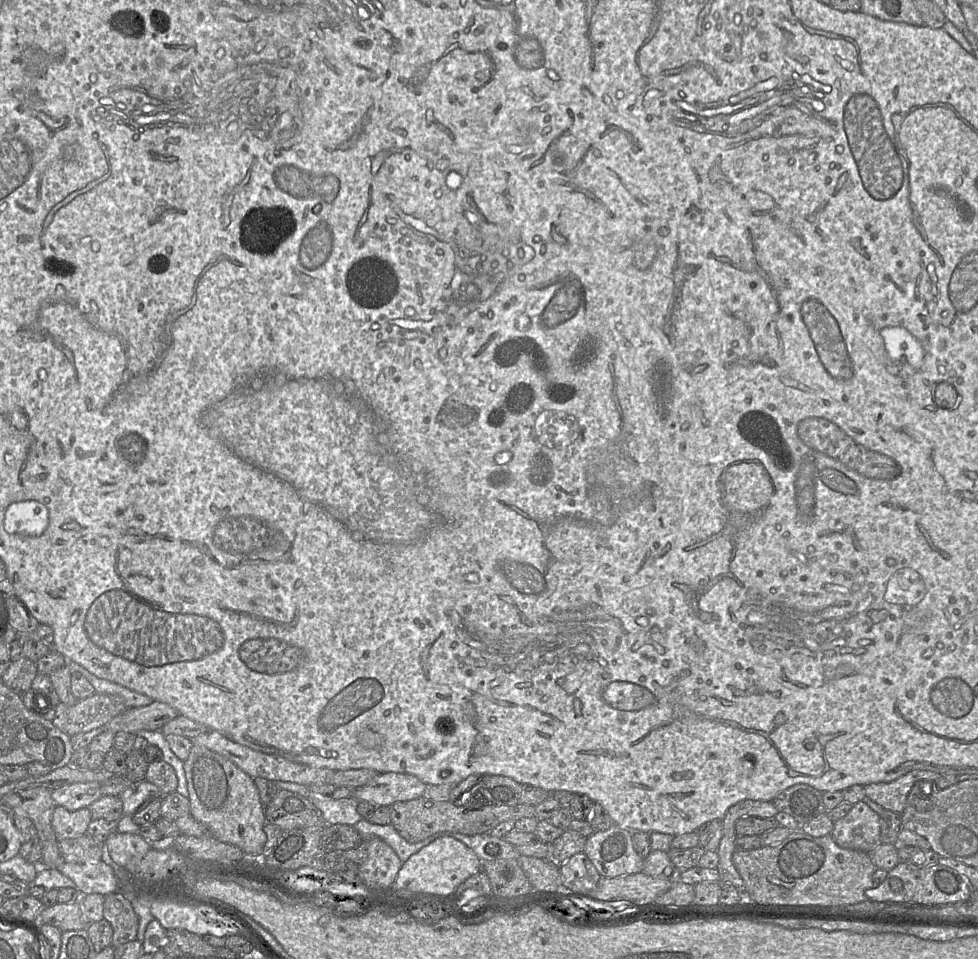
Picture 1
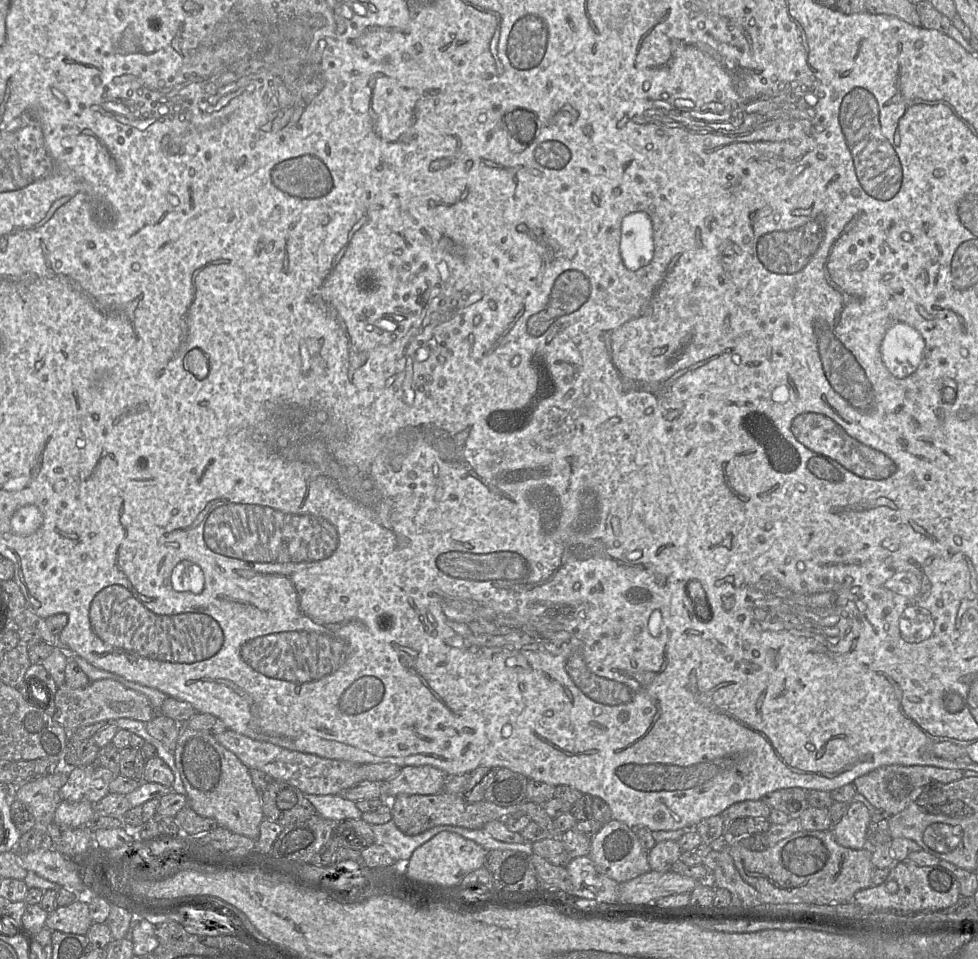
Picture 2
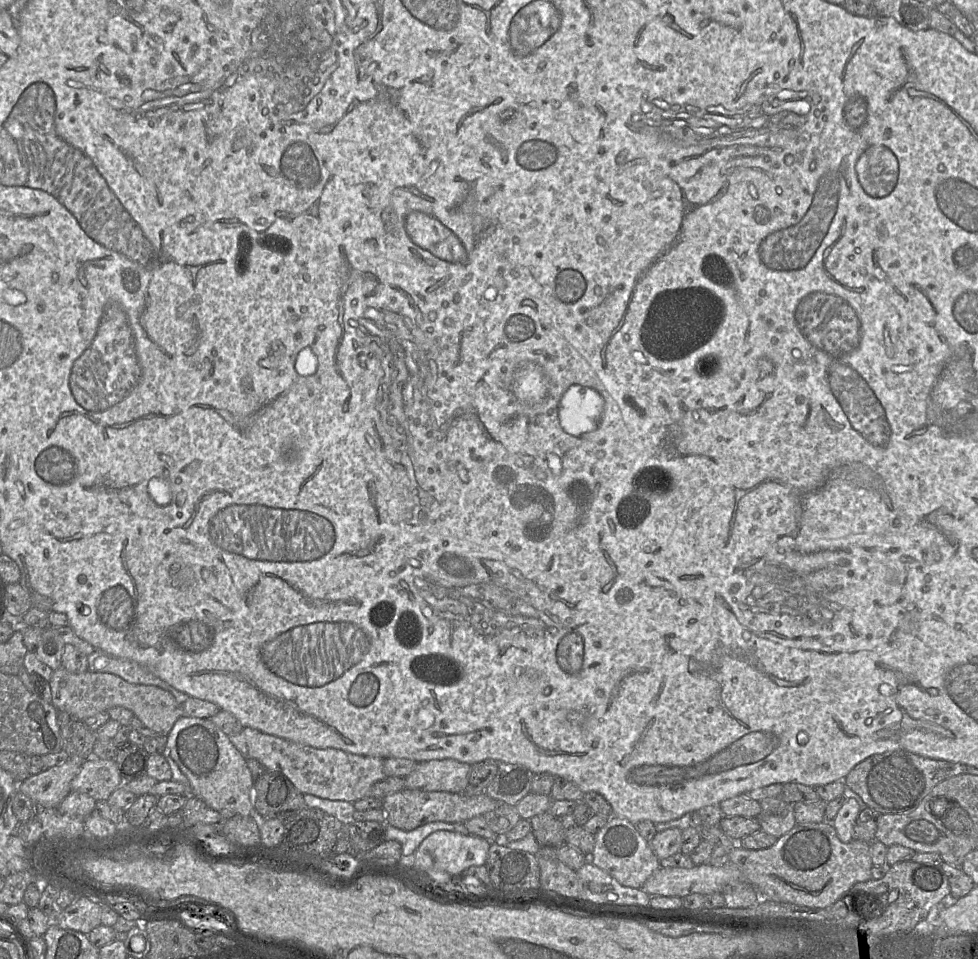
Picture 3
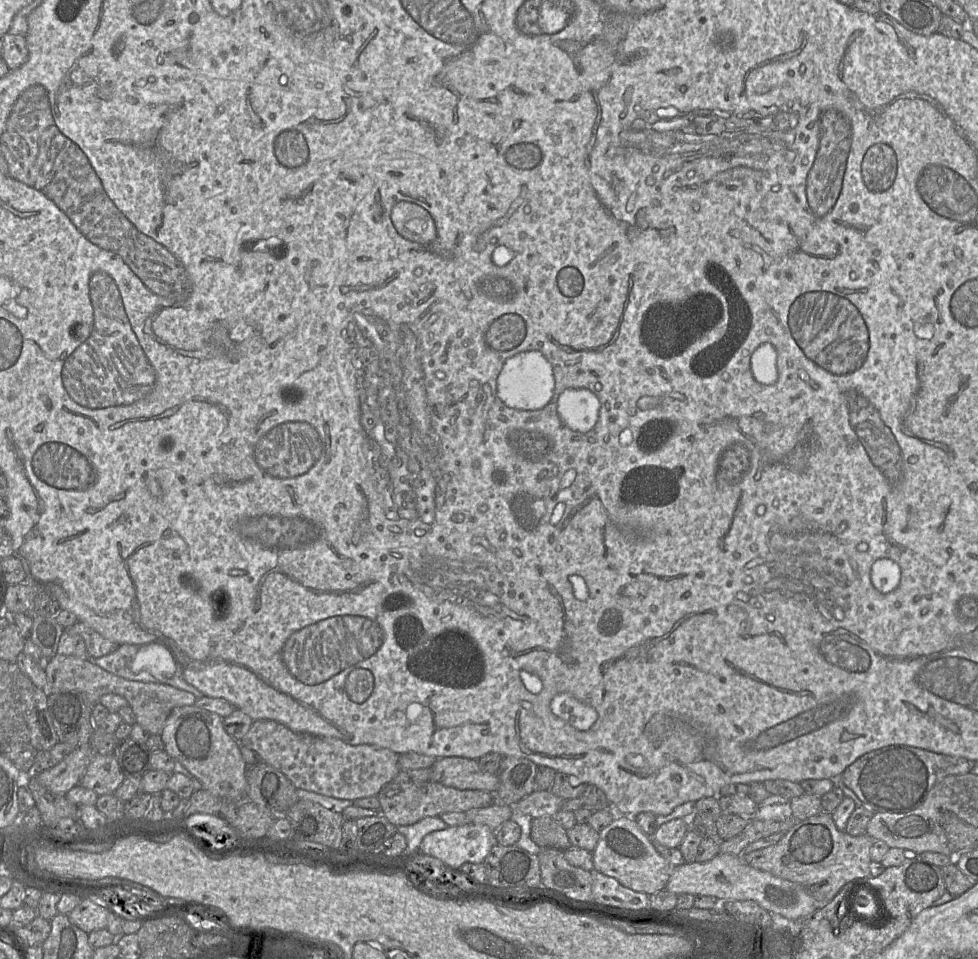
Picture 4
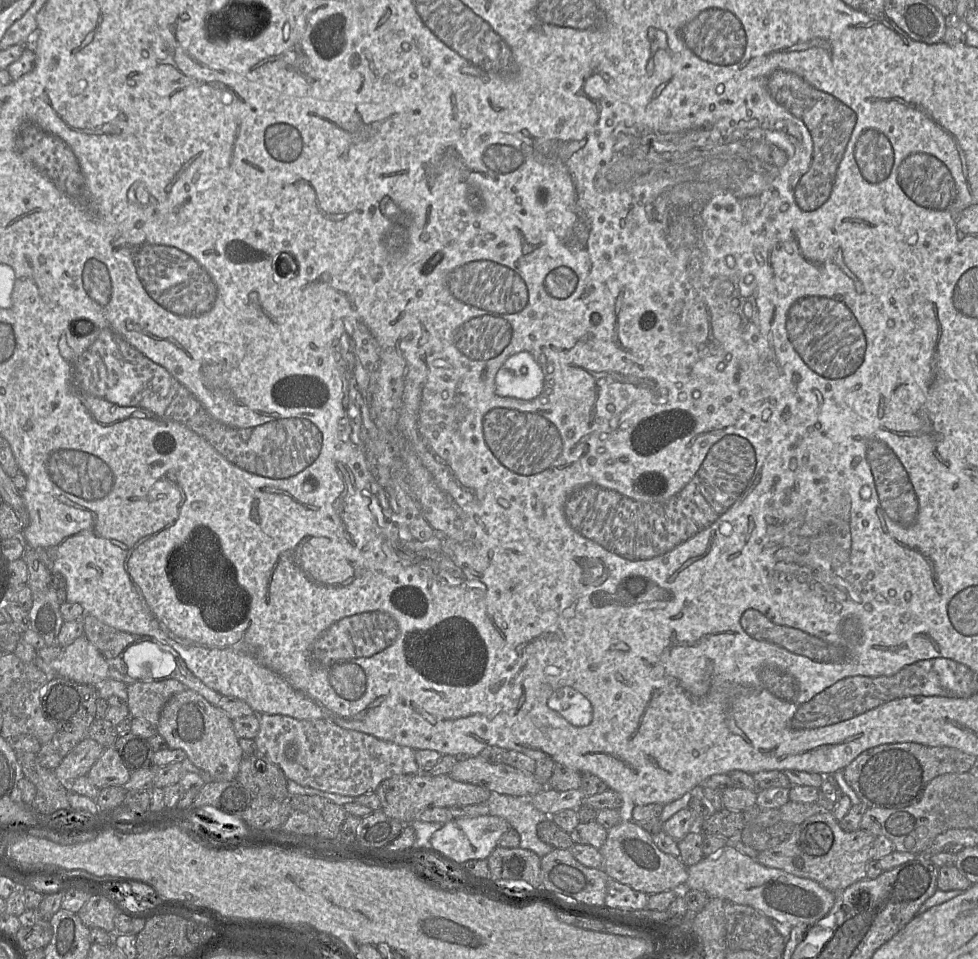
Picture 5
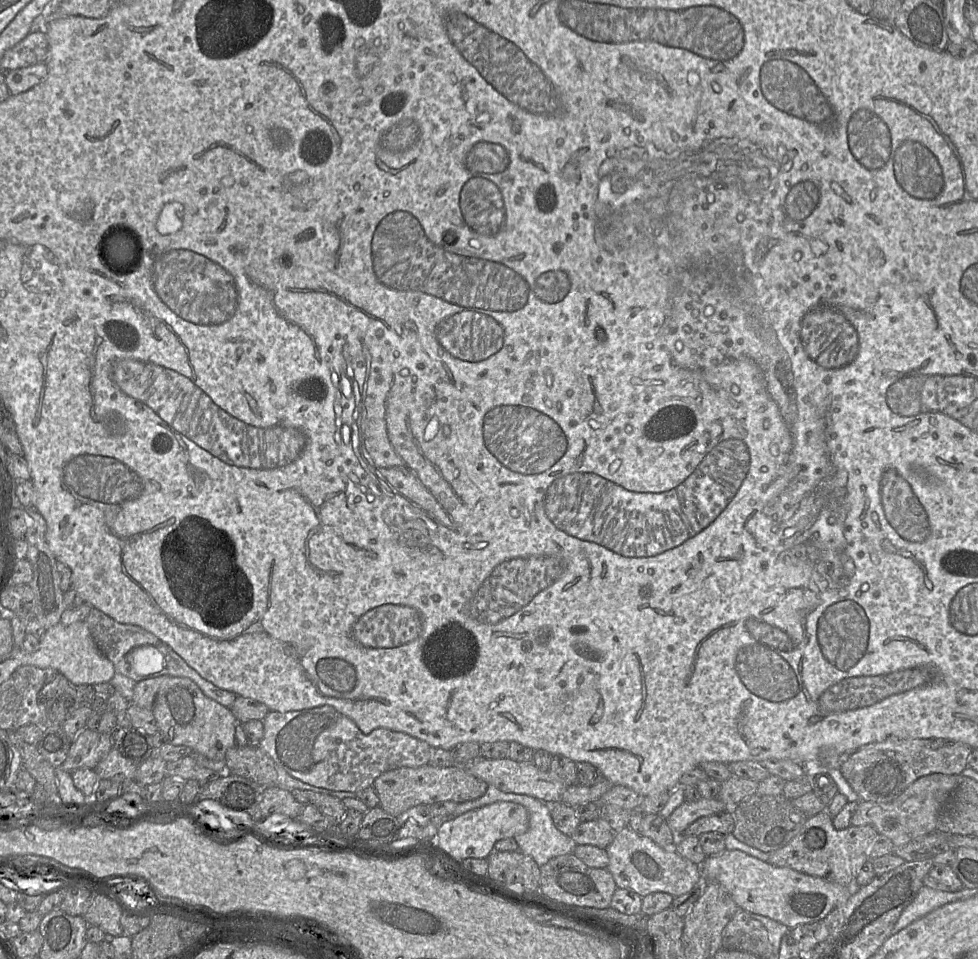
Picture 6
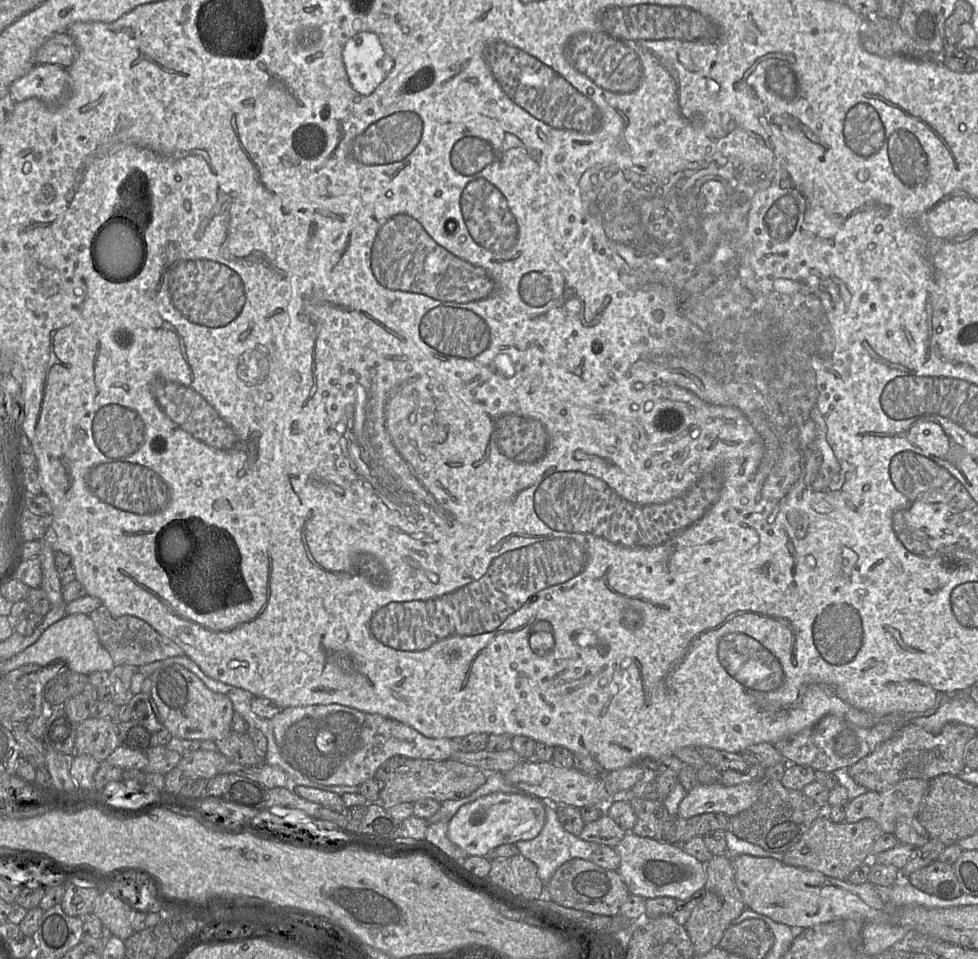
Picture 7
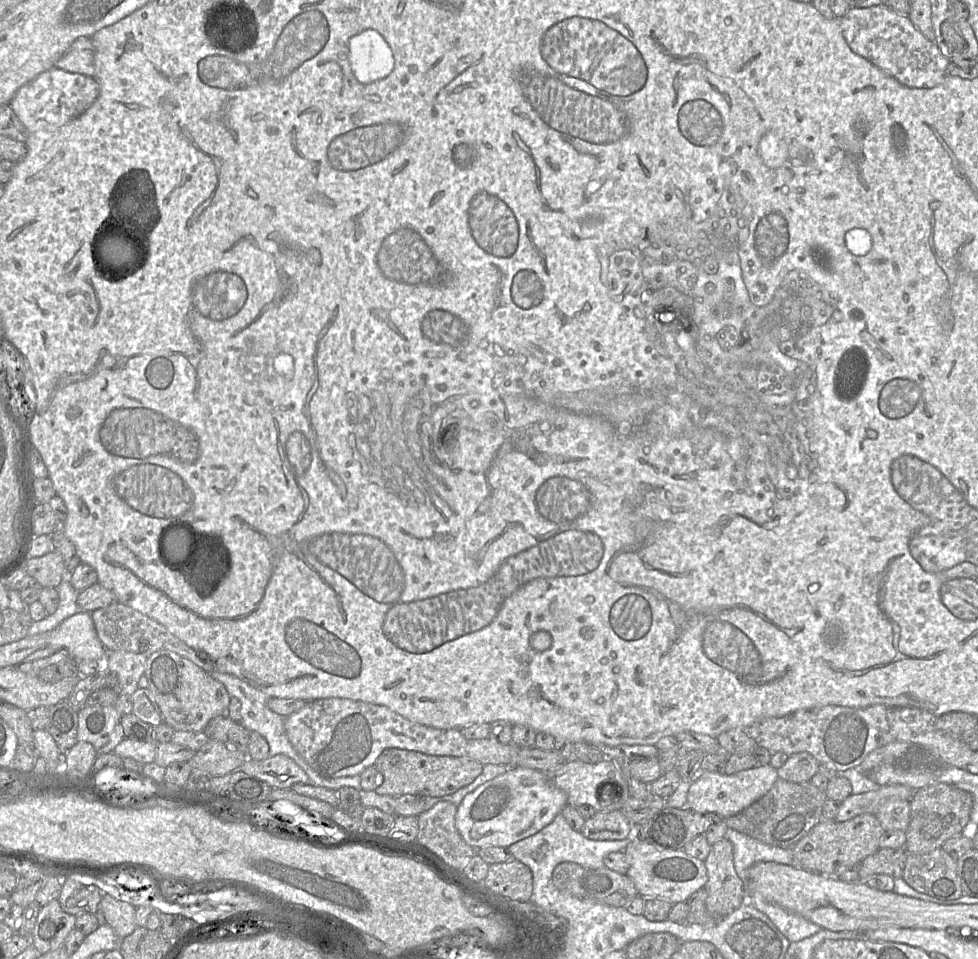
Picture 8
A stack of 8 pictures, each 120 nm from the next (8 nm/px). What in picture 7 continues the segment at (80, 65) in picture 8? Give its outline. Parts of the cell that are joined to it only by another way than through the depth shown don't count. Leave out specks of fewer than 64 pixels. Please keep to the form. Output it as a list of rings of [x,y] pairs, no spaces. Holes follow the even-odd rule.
[[[57,33],[49,38],[36,52],[35,65],[55,64],[68,69],[78,54],[74,40],[67,33]]]

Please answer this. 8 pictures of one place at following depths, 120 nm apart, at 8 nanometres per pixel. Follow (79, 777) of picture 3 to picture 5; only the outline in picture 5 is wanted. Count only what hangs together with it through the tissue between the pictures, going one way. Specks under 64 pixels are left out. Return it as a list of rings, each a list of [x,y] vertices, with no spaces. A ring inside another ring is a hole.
[[[107,747],[87,774],[97,788],[124,786],[131,776],[131,771],[124,765],[118,751]]]

